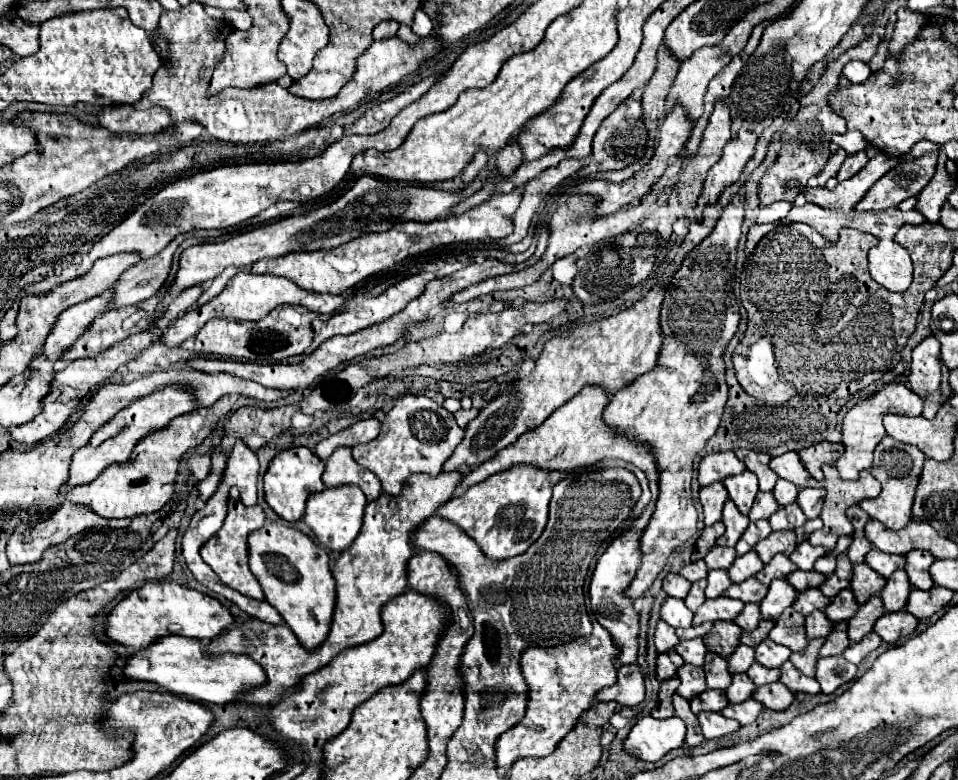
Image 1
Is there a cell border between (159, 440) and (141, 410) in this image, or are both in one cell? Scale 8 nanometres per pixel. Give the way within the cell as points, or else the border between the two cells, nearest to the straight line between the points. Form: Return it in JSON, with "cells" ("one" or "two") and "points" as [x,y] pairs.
{"cells":"two","points":[[138,443],[140,442],[140,439],[147,437],[149,434],[152,434],[152,431],[163,430],[163,428],[167,427],[168,423],[171,422]]}

